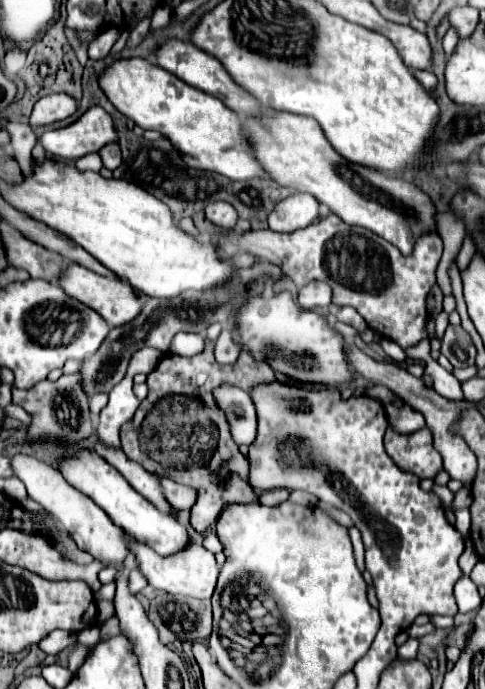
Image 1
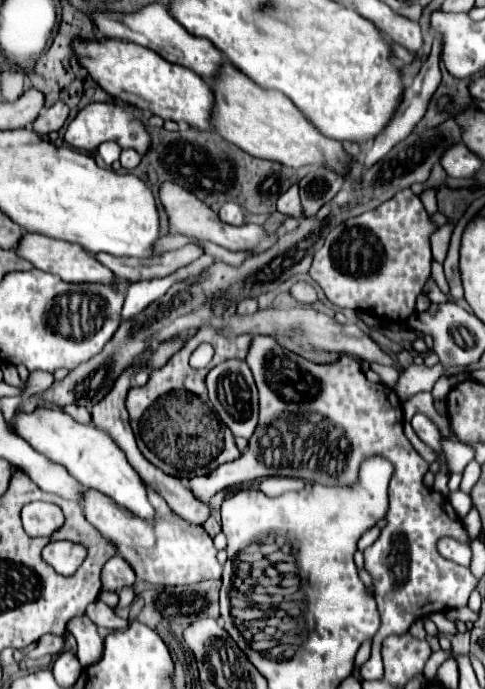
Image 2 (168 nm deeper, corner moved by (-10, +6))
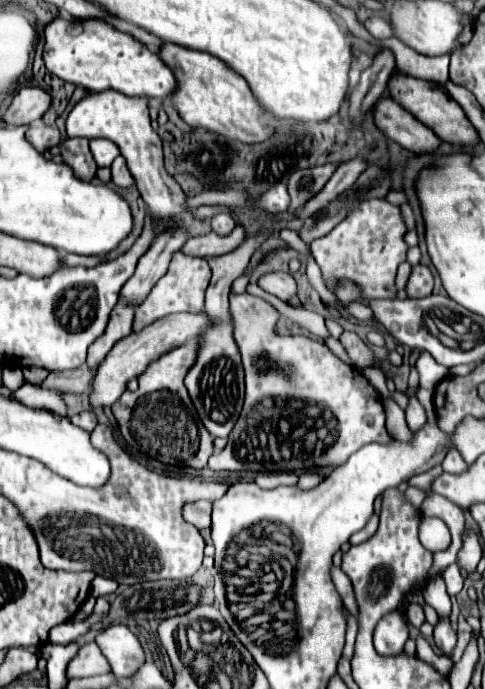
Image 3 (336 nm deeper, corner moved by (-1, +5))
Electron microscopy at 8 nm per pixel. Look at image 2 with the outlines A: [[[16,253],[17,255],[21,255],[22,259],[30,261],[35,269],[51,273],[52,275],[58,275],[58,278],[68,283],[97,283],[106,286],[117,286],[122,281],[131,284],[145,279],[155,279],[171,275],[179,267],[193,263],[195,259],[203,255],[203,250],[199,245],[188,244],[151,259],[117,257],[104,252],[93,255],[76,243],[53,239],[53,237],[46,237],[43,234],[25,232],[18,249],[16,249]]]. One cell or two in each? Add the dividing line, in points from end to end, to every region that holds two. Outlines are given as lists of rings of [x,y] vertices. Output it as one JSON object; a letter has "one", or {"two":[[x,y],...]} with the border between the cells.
{"A":{"two":[[94,255],[99,262],[107,266],[121,281]]}}

